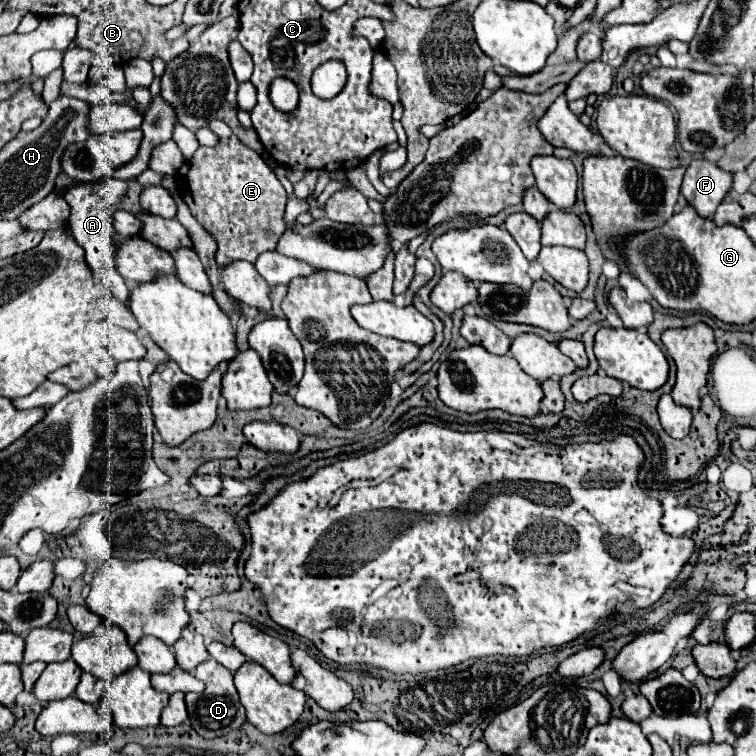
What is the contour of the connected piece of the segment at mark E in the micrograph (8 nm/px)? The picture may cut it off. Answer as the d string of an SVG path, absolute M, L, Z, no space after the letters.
M213 120L213 124L209 124L209 128L221 138L221 144L215 148L199 146L193 160L185 162L185 166L179 172L181 188L183 188L181 196L187 200L195 220L215 238L217 266L225 266L233 260L255 262L259 254L263 254L267 250L275 250L277 236L281 234L281 230L285 230L283 214L285 214L287 192L281 186L281 182L277 180L275 172L265 164L265 160L257 152L253 152L251 148L241 144L241 140L233 134L233 130L225 122Z

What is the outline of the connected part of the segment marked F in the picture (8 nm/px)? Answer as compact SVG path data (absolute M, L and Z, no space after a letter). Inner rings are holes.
M697 158L687 166L681 192L687 202L705 218L709 218L719 202L727 196L733 184L733 174L719 168L717 162Z

